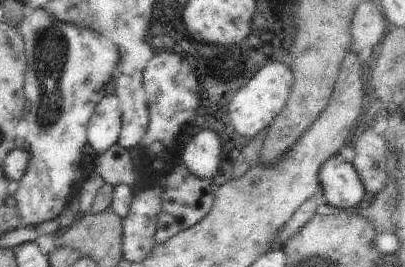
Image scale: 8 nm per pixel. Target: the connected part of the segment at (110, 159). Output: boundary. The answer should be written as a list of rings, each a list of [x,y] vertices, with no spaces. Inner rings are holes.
[[[117,142],[104,154],[98,155],[96,167],[92,172],[99,174],[105,183],[112,186],[122,183],[132,188],[138,186],[131,150],[121,147]]]

